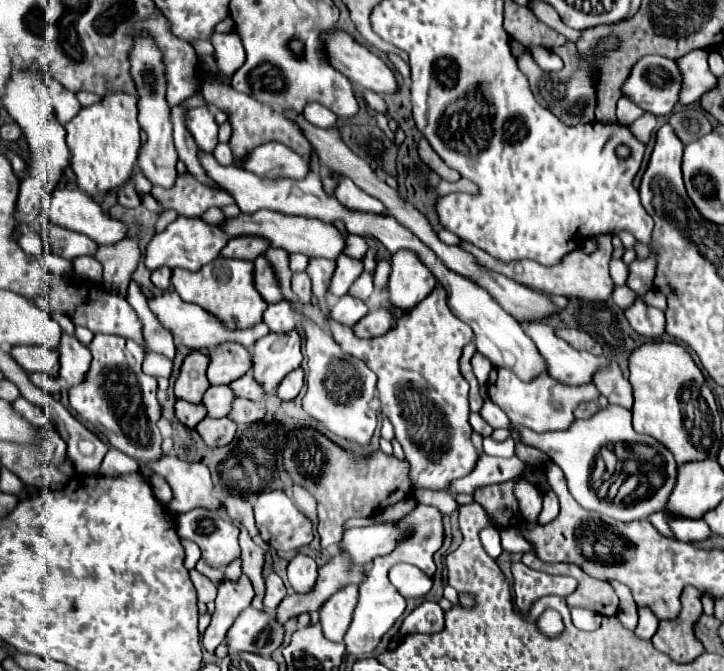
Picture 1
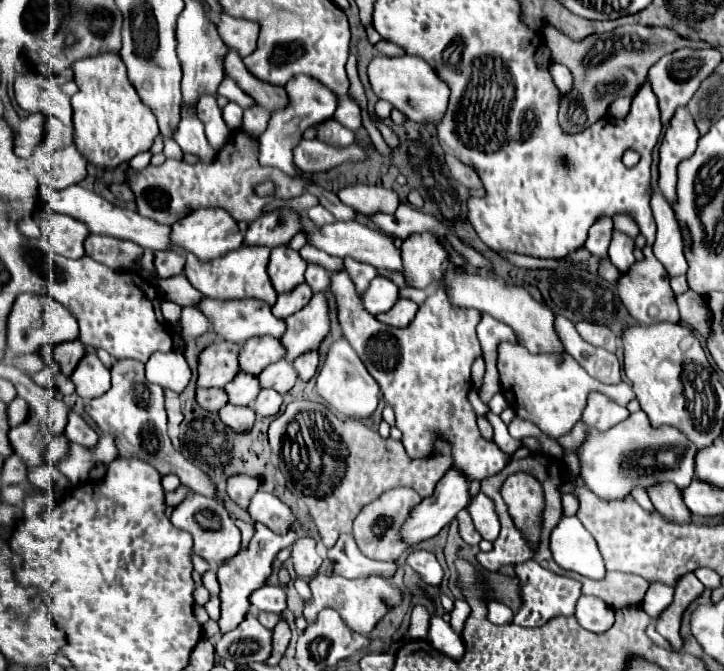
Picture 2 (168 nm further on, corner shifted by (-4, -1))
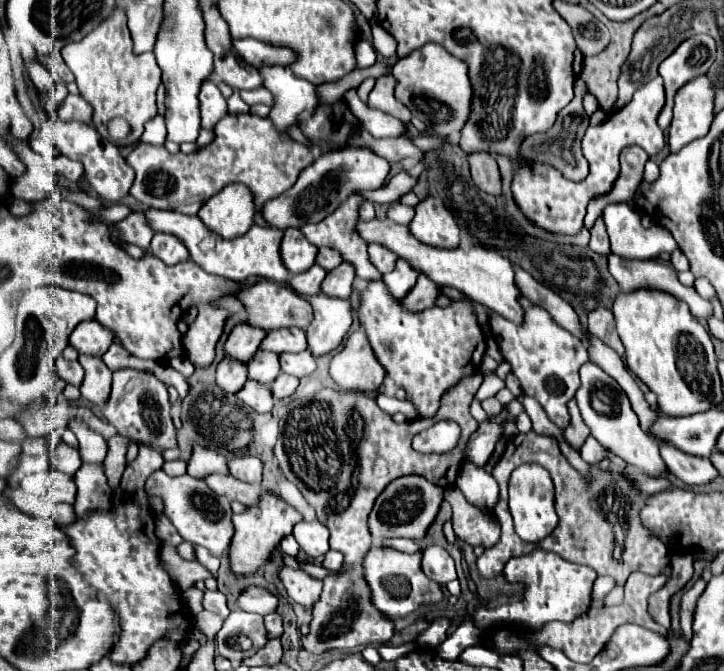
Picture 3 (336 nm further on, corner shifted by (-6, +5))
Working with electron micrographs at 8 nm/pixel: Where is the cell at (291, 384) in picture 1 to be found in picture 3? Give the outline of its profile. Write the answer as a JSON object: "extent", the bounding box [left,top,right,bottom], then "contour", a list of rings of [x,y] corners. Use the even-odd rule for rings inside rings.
{"extent":[306,295,352,357],"contour":[[[314,295],[308,299],[314,311],[314,319],[306,331],[308,349],[314,357],[334,351],[346,331],[352,325],[352,313],[348,299],[330,299],[324,295]]]}

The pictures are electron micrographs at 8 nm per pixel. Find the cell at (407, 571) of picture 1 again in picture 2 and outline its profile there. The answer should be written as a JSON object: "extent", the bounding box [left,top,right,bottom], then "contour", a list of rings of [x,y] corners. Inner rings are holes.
{"extent":[328,535,396,579],"contour":[[[342,535],[338,543],[328,549],[328,559],[332,561],[332,569],[336,575],[346,579],[356,577],[370,577],[370,575],[384,575],[392,577],[396,573],[396,563],[392,561],[370,561],[364,557],[358,547],[354,545],[354,539],[350,535]]]}

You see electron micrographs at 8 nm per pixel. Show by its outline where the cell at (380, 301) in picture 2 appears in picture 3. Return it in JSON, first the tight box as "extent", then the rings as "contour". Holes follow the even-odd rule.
{"extent":[382,259,418,301],"contour":[[[402,259],[396,261],[394,271],[390,271],[390,273],[386,273],[386,275],[382,277],[382,281],[384,281],[388,293],[390,293],[396,301],[400,301],[400,299],[414,287],[416,279],[418,279],[418,275],[414,275],[414,271],[410,271],[410,265],[408,265],[408,263],[402,263]]]}

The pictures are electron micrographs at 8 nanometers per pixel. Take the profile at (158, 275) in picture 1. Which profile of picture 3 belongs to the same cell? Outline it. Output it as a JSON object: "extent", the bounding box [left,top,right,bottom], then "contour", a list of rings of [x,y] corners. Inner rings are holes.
{"extent":[152,235,188,265],"contour":[[[154,235],[152,253],[166,265],[178,265],[188,259],[188,251],[172,235]]]}

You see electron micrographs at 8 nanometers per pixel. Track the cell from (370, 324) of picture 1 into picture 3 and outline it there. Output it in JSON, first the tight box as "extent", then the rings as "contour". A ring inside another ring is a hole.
{"extent":[402,277,440,313],"contour":[[[418,277],[414,289],[402,299],[402,307],[414,313],[420,313],[434,305],[434,299],[438,297],[438,293],[440,293],[440,287],[434,287],[434,283],[430,283],[430,279],[426,277]]]}

